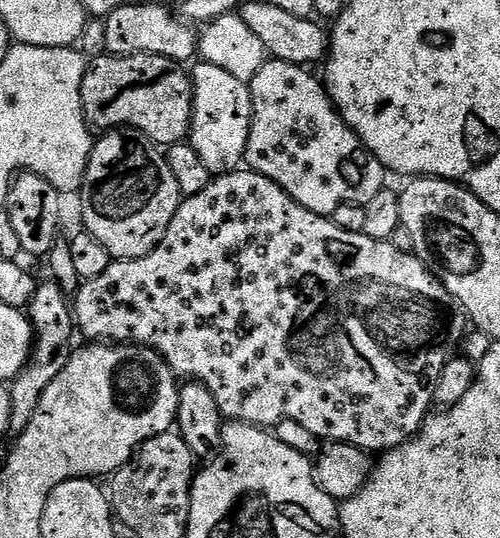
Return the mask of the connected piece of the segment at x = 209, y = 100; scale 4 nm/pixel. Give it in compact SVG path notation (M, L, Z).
M204 62L192 69L194 100L191 143L195 154L203 158L203 166L214 177L236 172L242 167L247 142L253 125L253 95L249 93L249 84Z

